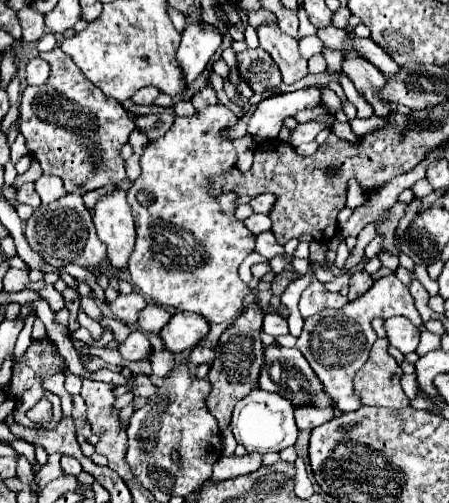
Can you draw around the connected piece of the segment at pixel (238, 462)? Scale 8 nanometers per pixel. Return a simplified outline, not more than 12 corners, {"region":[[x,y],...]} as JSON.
{"region":[[250,453],[220,457],[212,479],[252,473],[260,469],[262,455]]}

